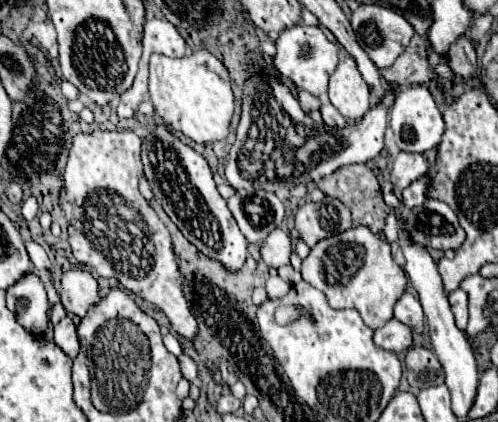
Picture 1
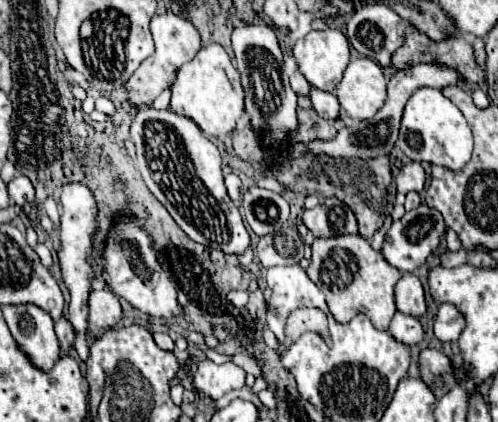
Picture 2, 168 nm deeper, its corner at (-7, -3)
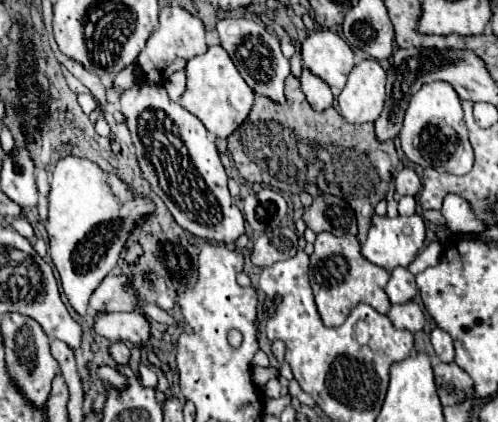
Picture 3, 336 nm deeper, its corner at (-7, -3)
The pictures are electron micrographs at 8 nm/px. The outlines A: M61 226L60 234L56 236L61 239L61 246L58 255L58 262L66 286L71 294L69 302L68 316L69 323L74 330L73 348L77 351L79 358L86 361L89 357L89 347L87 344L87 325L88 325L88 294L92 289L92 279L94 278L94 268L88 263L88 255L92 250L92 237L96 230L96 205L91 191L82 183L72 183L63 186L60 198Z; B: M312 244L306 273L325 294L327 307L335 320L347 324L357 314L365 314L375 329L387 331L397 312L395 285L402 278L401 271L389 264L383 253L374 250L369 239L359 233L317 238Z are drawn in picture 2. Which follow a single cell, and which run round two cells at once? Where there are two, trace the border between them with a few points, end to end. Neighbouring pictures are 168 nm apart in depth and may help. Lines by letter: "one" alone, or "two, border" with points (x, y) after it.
A: one
B: one

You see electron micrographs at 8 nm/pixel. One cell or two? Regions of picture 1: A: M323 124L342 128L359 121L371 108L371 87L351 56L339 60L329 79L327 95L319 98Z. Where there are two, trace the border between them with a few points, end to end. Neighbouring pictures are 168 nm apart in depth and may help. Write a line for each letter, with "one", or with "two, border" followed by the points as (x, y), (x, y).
A: two, border (327, 94), (331, 104), (348, 122)

